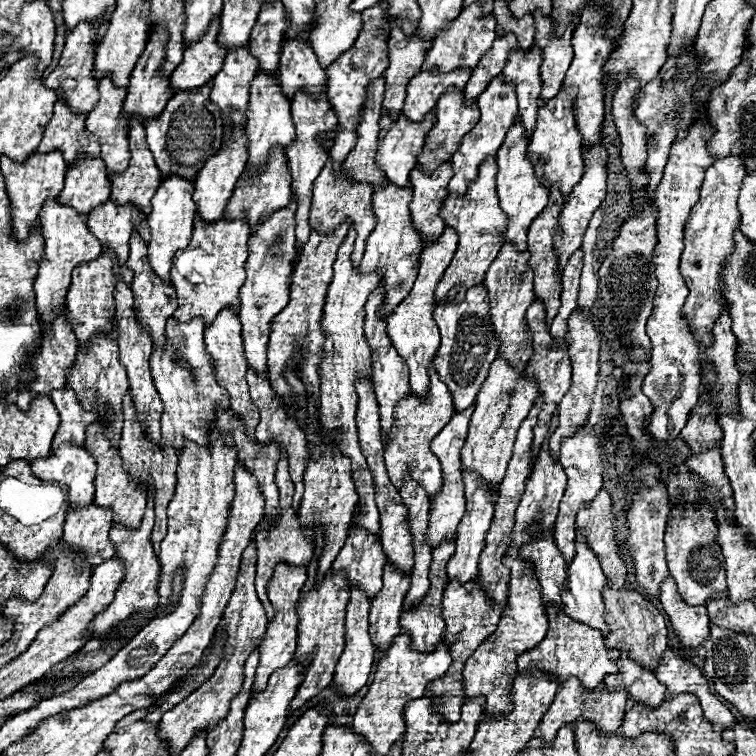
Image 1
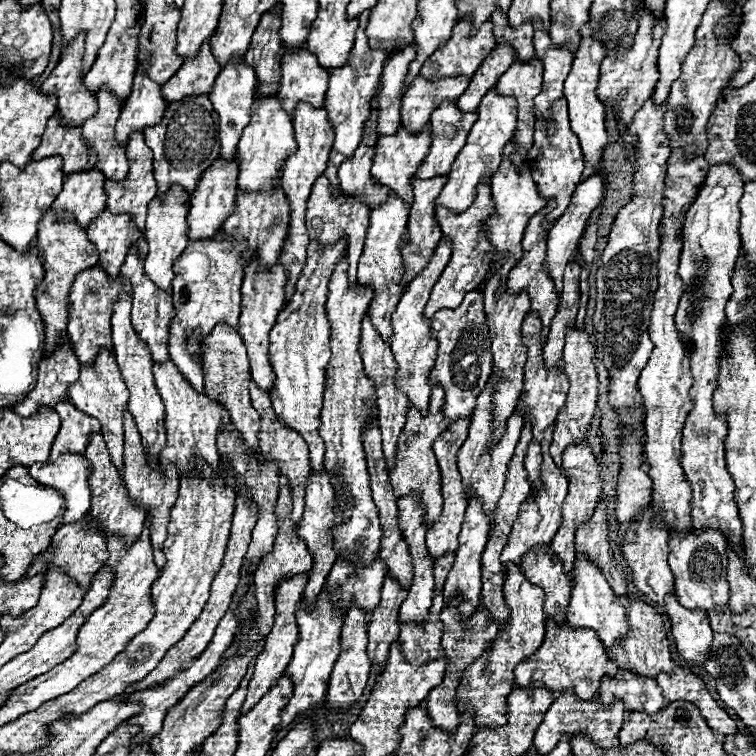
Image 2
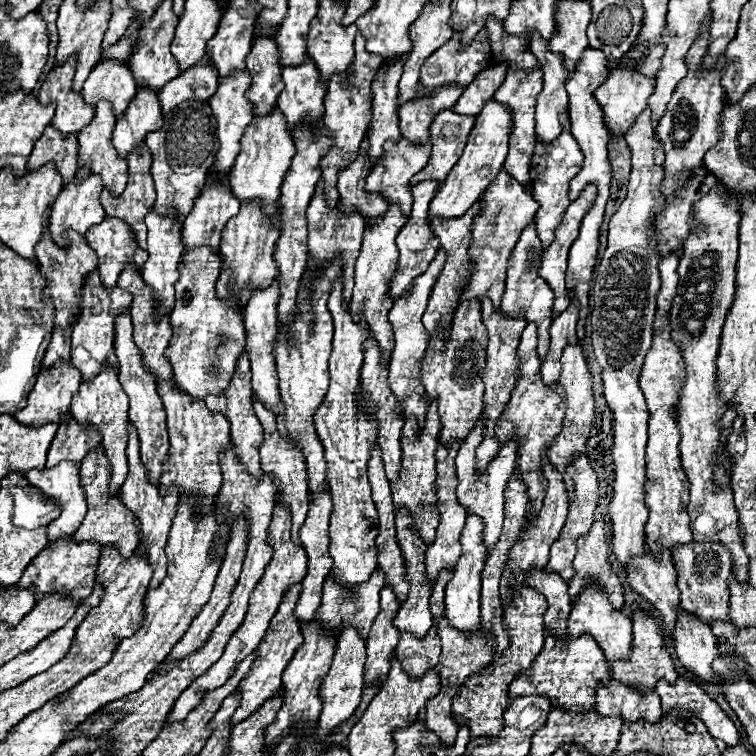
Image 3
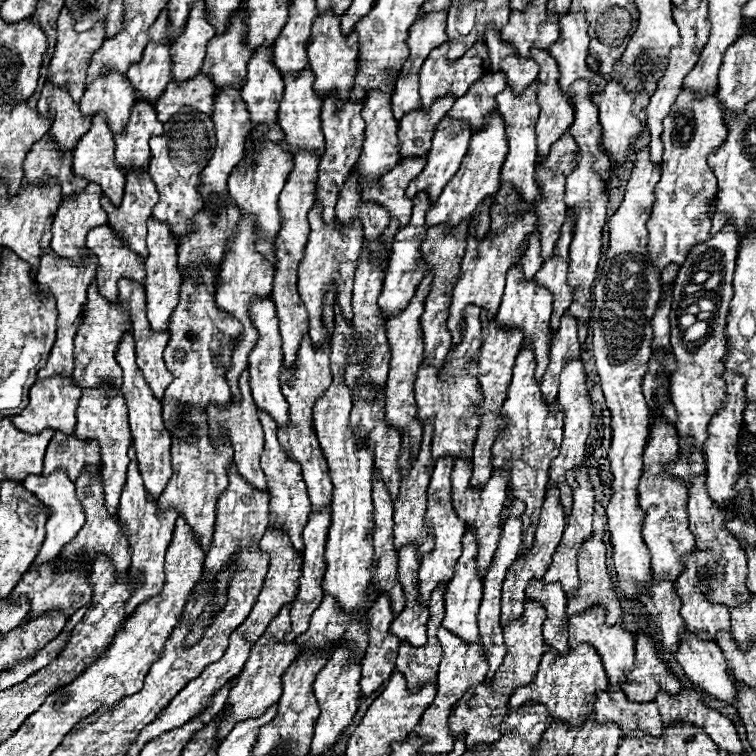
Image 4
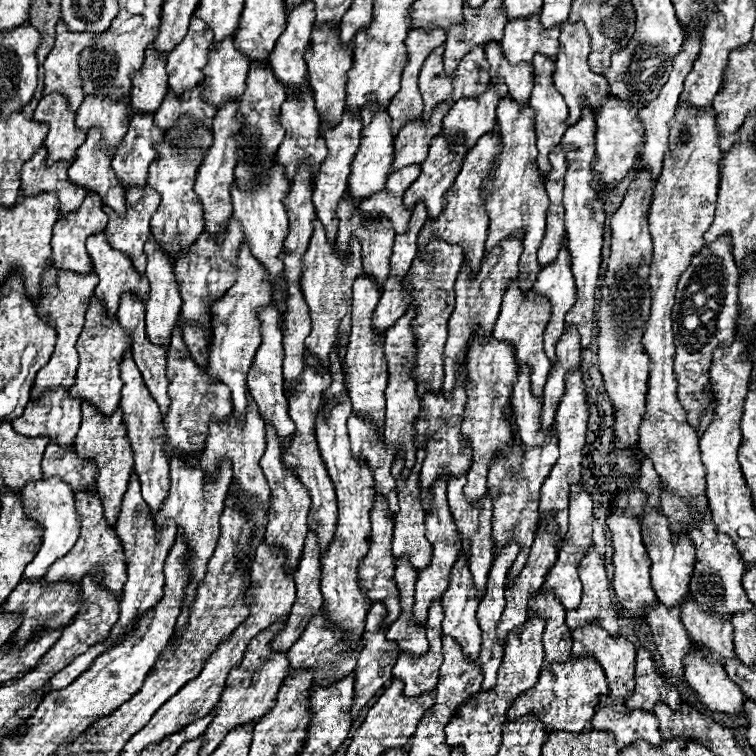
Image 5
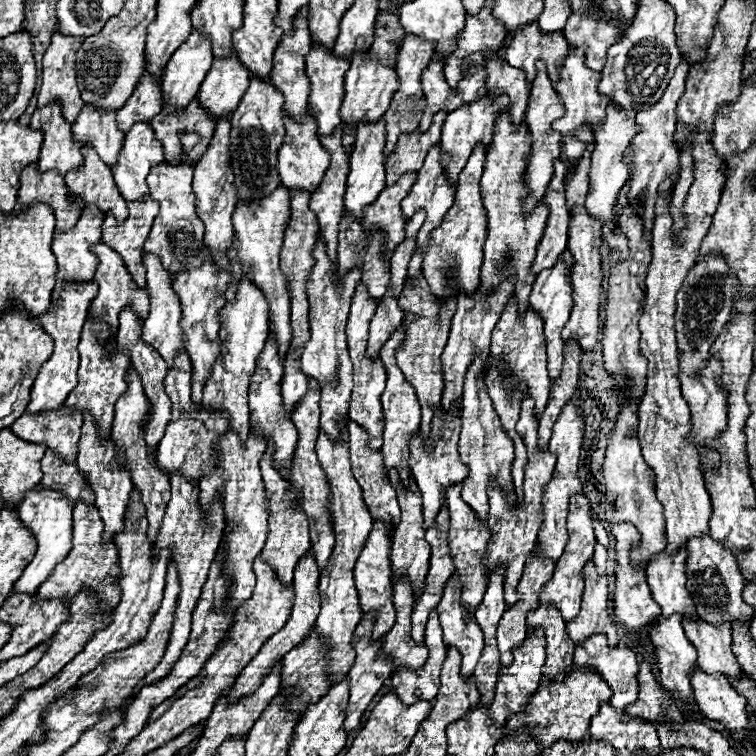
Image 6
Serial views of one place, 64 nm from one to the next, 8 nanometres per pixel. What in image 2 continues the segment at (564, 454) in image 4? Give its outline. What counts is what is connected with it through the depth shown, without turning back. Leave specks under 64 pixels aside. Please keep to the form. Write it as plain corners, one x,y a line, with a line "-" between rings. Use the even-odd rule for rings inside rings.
576,324
568,328
566,346
564,346
564,370
570,380
570,392
566,396
566,404
560,408
554,440
550,446
550,456
556,464
562,460
562,452
568,444
580,442
586,438
586,426
590,424
594,410
596,410
596,396
598,396
598,378
596,378
596,346
590,342
590,334

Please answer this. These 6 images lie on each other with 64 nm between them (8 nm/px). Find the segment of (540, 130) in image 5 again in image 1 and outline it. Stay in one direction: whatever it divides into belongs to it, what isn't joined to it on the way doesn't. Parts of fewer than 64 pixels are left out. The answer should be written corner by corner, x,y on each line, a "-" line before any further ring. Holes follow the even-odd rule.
538,10
534,12
534,20
536,20
536,42
542,48
542,94
540,94
540,102
550,100
552,96
558,94
558,90
562,88
566,70
570,68
572,62
572,46
570,46
570,38
572,32
576,28
576,24
570,24
562,36
554,34
554,26
552,26
552,18
544,18

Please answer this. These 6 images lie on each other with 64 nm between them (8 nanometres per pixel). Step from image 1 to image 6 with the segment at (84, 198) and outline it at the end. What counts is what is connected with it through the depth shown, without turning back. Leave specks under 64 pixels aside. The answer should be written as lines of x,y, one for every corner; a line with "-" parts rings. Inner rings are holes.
88,204
78,222
76,222
76,228
70,228
66,232
56,232
54,234
54,240
52,240
52,250
56,254
56,260
58,260
58,274
56,274
56,286
54,286
54,292
52,292
52,298
58,300
60,292
62,292
62,286
66,282
84,282
84,280
90,280
94,278
94,272
96,272
96,266
98,266
98,258
90,252
90,246
100,242
100,236
102,236
102,222
104,222
104,212
100,212
96,208
96,204

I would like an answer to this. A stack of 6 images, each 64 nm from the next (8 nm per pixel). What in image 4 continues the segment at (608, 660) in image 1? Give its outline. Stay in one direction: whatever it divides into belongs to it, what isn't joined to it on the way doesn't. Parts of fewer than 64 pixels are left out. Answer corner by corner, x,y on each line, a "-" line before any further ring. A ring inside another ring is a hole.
582,642
580,646
570,648
568,654
556,654
548,648
538,664
534,680
522,688
516,688
516,692
510,694
508,704
510,708
518,708
524,702
542,702
548,708
550,720
558,718
572,726
580,726
586,718
592,716
596,702
594,694
598,690
608,690
608,676
604,672
602,658
592,644

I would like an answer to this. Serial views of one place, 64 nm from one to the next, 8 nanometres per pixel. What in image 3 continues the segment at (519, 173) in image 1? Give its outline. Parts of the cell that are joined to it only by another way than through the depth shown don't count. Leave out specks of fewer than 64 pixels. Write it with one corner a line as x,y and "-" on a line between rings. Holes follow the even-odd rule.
504,166
500,168
496,180
486,190
482,200
484,200
484,212
482,212
482,216
476,216
474,230
472,230
472,236
474,236
474,242
470,246
470,260
474,264
472,276
470,276
470,284
466,286
466,290
460,296
460,302
468,300
468,298
480,298
482,300
484,296
490,296
498,308
502,294
504,294
504,280
506,280
510,256
512,256
512,252
520,240
522,230
534,220
540,204
534,200
532,190
528,190
518,180
514,180
506,172

